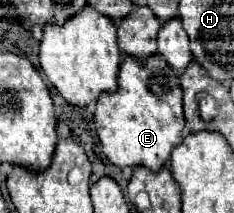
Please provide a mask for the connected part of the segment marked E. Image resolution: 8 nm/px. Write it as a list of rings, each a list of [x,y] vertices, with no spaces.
[[[125,56],[121,70],[119,70],[119,90],[113,94],[103,94],[97,100],[97,110],[95,110],[97,136],[101,140],[107,160],[119,168],[145,166],[153,172],[159,172],[165,166],[165,162],[169,160],[171,150],[183,142],[185,118],[183,118],[181,102],[183,102],[183,94],[181,94],[179,78],[167,66],[163,56],[149,56],[143,60]]]

